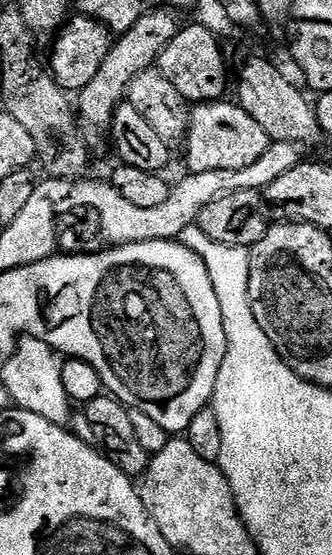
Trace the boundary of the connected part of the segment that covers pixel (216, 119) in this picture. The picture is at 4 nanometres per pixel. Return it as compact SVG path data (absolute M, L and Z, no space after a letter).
M205 101L191 111L182 151L187 169L193 174L246 168L268 150L270 140L266 132L262 132L258 120L235 101L226 101Z

